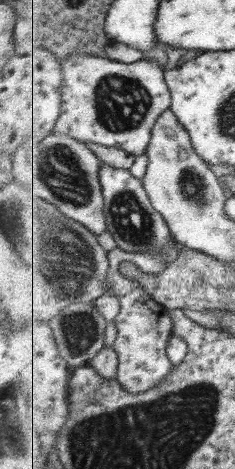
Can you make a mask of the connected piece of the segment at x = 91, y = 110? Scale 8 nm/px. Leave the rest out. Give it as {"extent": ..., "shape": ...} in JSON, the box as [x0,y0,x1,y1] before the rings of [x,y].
{"extent":[56,54,173,156],"shape":[[[86,54],[69,55],[61,65],[63,95],[56,133],[82,142],[122,149],[136,156],[145,154],[156,120],[171,108],[173,101],[162,66],[145,58],[126,64]]]}

